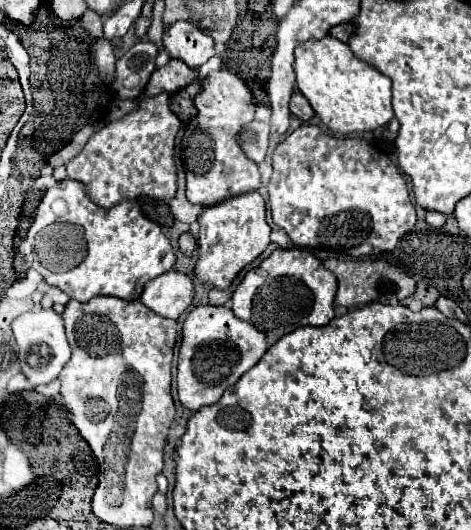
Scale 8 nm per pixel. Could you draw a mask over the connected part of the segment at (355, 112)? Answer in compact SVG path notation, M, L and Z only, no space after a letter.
M336 38L308 40L296 48L296 86L308 98L322 124L334 134L360 134L386 126L392 118L392 82L376 68L358 60Z

